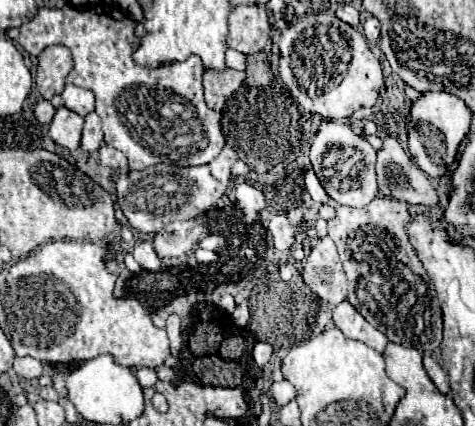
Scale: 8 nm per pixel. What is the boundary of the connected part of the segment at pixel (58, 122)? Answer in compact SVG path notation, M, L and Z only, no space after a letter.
M61 105L57 107L57 113L49 125L49 137L57 145L73 151L73 149L79 149L81 129L83 129L83 117Z

